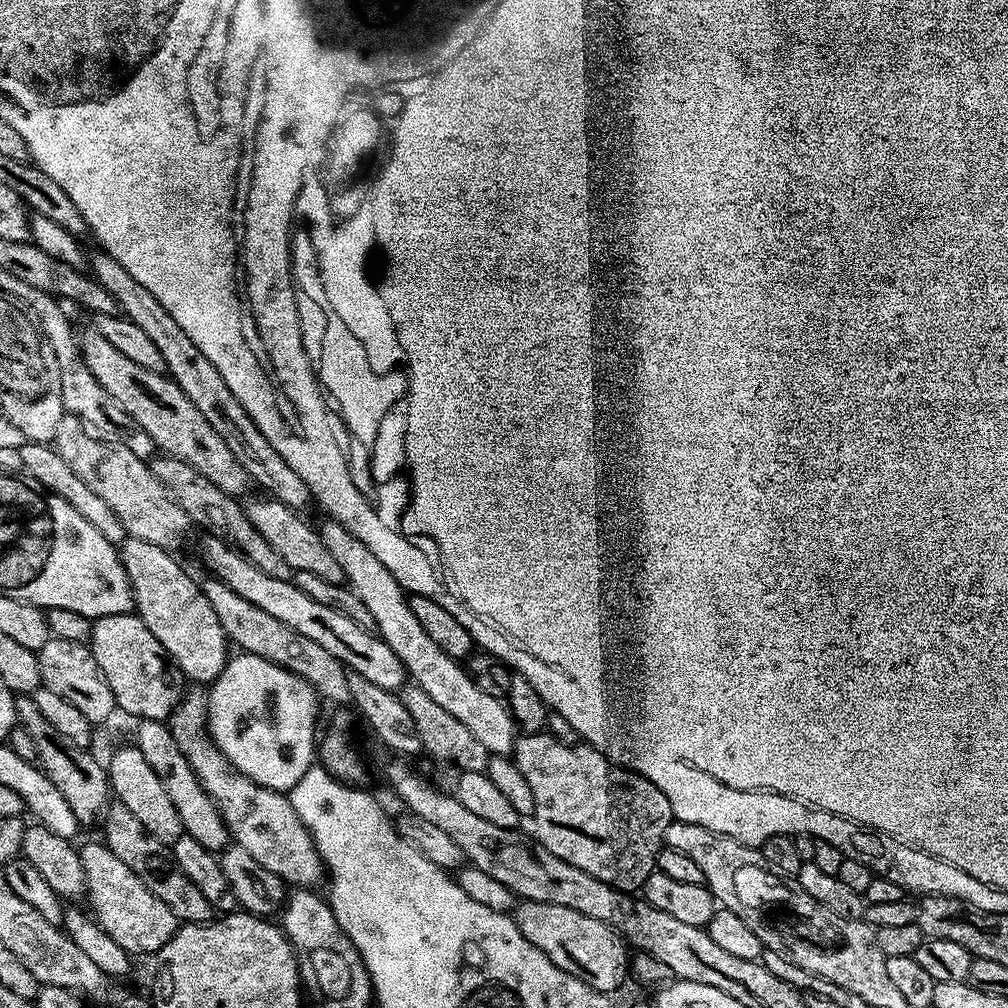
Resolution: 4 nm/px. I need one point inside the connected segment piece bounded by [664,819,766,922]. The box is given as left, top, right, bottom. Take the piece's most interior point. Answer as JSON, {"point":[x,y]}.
{"point":[719,856]}

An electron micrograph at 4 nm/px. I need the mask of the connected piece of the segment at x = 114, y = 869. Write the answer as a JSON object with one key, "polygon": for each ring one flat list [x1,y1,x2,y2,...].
{"polygon":[[97,842,97,844,88,844,85,848,79,849,82,870,84,871,84,887,86,889,86,900,92,903,90,907,91,915,96,923,101,924,129,954,136,952,159,953,169,938,175,934,178,921,173,912,142,882,142,878,118,854,111,852,107,844]]}

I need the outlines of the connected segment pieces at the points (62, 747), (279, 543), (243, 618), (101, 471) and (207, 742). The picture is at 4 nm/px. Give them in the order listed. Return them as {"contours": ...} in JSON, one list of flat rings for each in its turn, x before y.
{"contours":[[[31,694,16,696,16,718,19,727,30,734,31,740,38,750,38,764,44,769,45,774,62,790,62,798,70,802,70,810,74,810,74,818,81,826,88,826,101,819,102,813,110,802,110,785,105,765,100,764,91,755,89,749,82,746,74,746,70,738,65,738,50,722,46,722,41,711,38,710,38,702,34,702]],[[256,495,260,496,256,496,252,501,244,504,244,512,248,515,254,530,258,530,258,534,262,534,262,538,266,538,266,542,270,542,270,546,274,546,274,550,282,558,282,562,286,562,286,566,290,566,293,572,306,570,310,574,318,574,318,578,322,578,326,582,344,584,342,566,338,566,334,554,330,554,330,550,326,550,319,531,315,527,311,528,300,517,303,515,297,509,273,500,267,495]],[[208,578,208,581,203,581,202,587,206,594,206,602,214,606,214,614,218,614,218,622,222,622,225,636,235,647,237,644,240,652,266,658,288,672,293,672,295,676,302,677,325,701,328,699,345,705,349,703,348,672,340,660,334,658,334,654,330,654,330,650,318,646,318,642,313,642,311,638,298,634,298,630,290,630,290,626,266,614,266,610,258,610,258,606,246,602,242,594,234,594,234,590,230,590,230,586,226,586,221,580]],[[66,414,62,422,58,422,54,447,62,458,70,465,70,470,90,486,90,490,96,491,105,500,110,510,118,514,118,522,122,522,125,533,133,540,150,542,159,548,175,549,175,544,184,536,184,531,190,528,188,515,177,506,170,497,167,490,160,485,158,478,154,478,149,461,138,458,138,454,133,454,130,446,121,444,115,439,99,440,96,436,91,436,89,425,82,423,77,416]],[[185,691,179,706,172,711,172,715,166,721,169,730,174,734,174,742,178,742,178,750,182,750,182,754,186,754,197,780,206,790,206,794,210,794,210,798,215,802,216,809,222,814,224,824,228,827,229,837,235,843,240,844,242,850,247,850,257,862,262,862,262,866,266,866,266,870,278,874,278,878,282,878,285,885,315,889,316,883,320,879,322,881,325,879,326,869,324,861,321,860,318,850,314,846,312,835,308,833,308,827,302,822,302,818,298,818,291,799,285,793,275,792,254,783,249,776,243,776,221,754,220,749,216,747,206,731,208,726,208,698,203,691,200,692]]]}

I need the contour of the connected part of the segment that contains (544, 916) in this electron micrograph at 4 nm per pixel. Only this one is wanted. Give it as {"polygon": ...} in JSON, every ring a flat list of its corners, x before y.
{"polygon":[[533,900,517,903,514,919,526,942,538,946,558,970,586,982,586,986,612,994,624,979,629,979,630,948,612,925,598,922,598,918,586,918,586,914,578,914,578,910,569,910,566,906]]}

